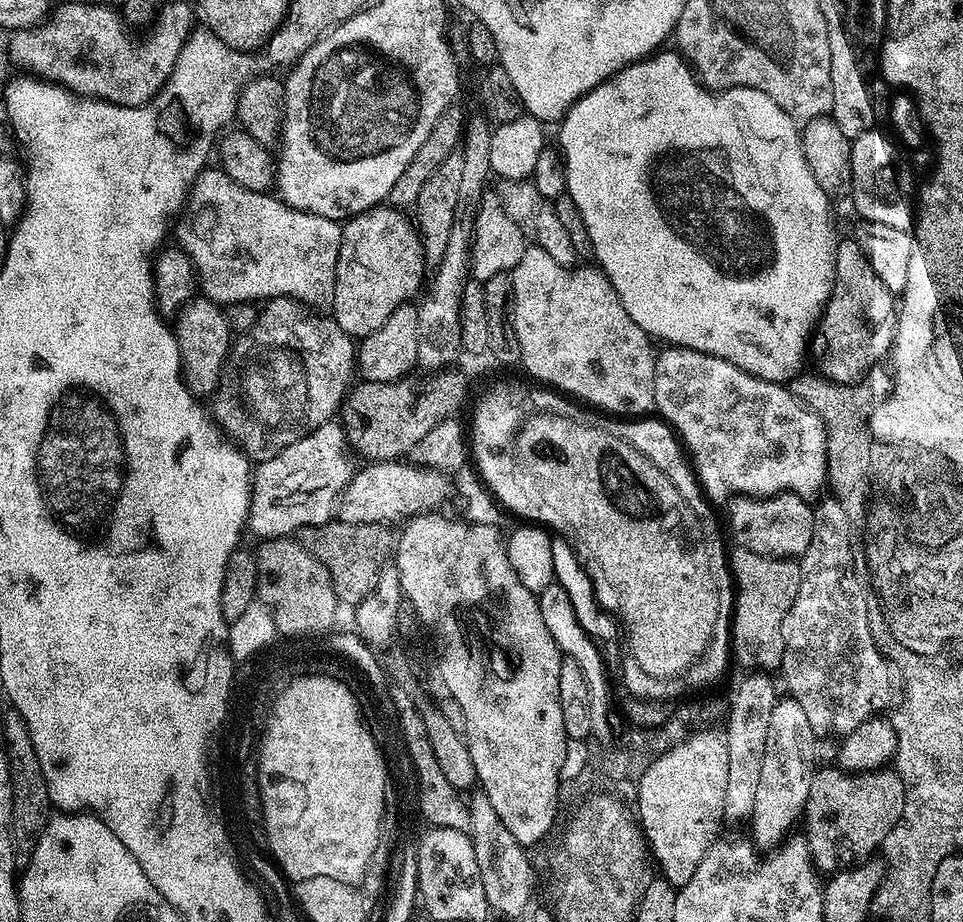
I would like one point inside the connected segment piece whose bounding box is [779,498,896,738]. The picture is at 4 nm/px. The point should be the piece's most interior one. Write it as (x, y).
(830, 668)

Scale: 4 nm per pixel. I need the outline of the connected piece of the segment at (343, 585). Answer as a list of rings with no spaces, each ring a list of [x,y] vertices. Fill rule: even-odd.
[[[329,522],[314,528],[301,528],[298,533],[298,542],[311,554],[316,561],[330,574],[332,585],[336,591],[337,601],[344,600],[349,606],[360,604],[372,593],[380,577],[380,571],[389,563],[394,552],[394,532],[391,527],[383,524],[342,524]]]

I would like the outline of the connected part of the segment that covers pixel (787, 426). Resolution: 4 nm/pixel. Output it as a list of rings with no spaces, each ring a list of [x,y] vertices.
[[[664,346],[661,348],[664,349],[659,349],[656,358],[656,373],[654,374],[655,411],[672,426],[676,436],[682,441],[683,447],[686,449],[687,455],[694,465],[694,471],[704,496],[715,501],[714,499],[724,500],[727,496],[732,496],[731,498],[763,498],[766,496],[778,496],[781,492],[793,492],[796,496],[813,498],[812,496],[816,495],[816,497],[819,497],[821,495],[819,492],[823,488],[825,491],[828,484],[828,430],[824,419],[820,417],[819,411],[812,409],[811,412],[788,389],[791,387],[775,380],[763,380],[757,376],[746,374],[746,370],[742,370],[728,360],[718,358],[714,354],[706,354],[693,348],[677,348],[675,346]]]

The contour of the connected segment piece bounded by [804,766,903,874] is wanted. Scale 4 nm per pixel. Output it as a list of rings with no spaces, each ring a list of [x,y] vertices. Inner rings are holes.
[[[839,766],[821,767],[813,774],[810,782],[809,797],[806,798],[804,812],[811,808],[860,808],[862,818],[859,826],[852,827],[851,834],[845,834],[844,828],[839,828],[840,836],[834,838],[834,843],[827,844],[836,856],[832,856],[832,874],[841,870],[851,869],[859,865],[880,843],[887,841],[887,834],[893,830],[900,820],[903,806],[903,782],[894,770],[879,772],[845,772]]]

